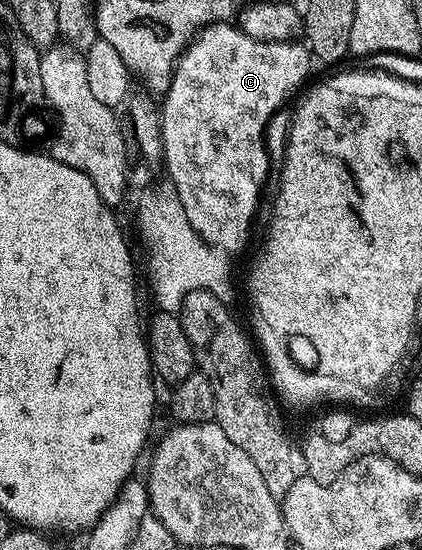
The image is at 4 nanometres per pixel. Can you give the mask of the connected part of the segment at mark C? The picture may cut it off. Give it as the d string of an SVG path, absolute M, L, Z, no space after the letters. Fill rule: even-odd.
M218 23L207 25L196 34L173 68L169 89L159 105L161 138L165 144L163 166L173 180L172 188L191 227L195 227L208 245L226 254L239 252L249 241L261 184L269 177L265 128L277 109L304 83L309 61L311 54L300 40L261 42L245 34L236 24Z

